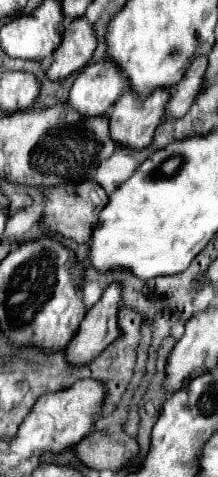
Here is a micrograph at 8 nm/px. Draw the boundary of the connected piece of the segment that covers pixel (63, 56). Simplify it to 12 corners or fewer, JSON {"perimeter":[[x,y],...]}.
{"perimeter":[[86,18],[64,26],[46,70],[50,82],[78,72],[92,58],[96,36]]}

